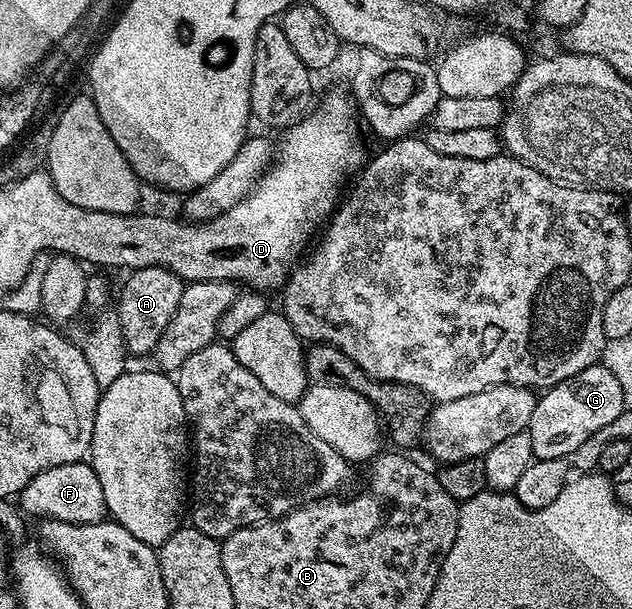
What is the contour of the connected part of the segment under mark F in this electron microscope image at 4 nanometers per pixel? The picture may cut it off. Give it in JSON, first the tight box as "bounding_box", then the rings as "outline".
{"bounding_box":[17,460,105,524],"outline":[[[87,460],[44,470],[29,480],[17,495],[17,502],[24,515],[36,514],[39,520],[56,518],[69,524],[93,524],[105,518],[101,480],[97,480],[97,472]]]}

